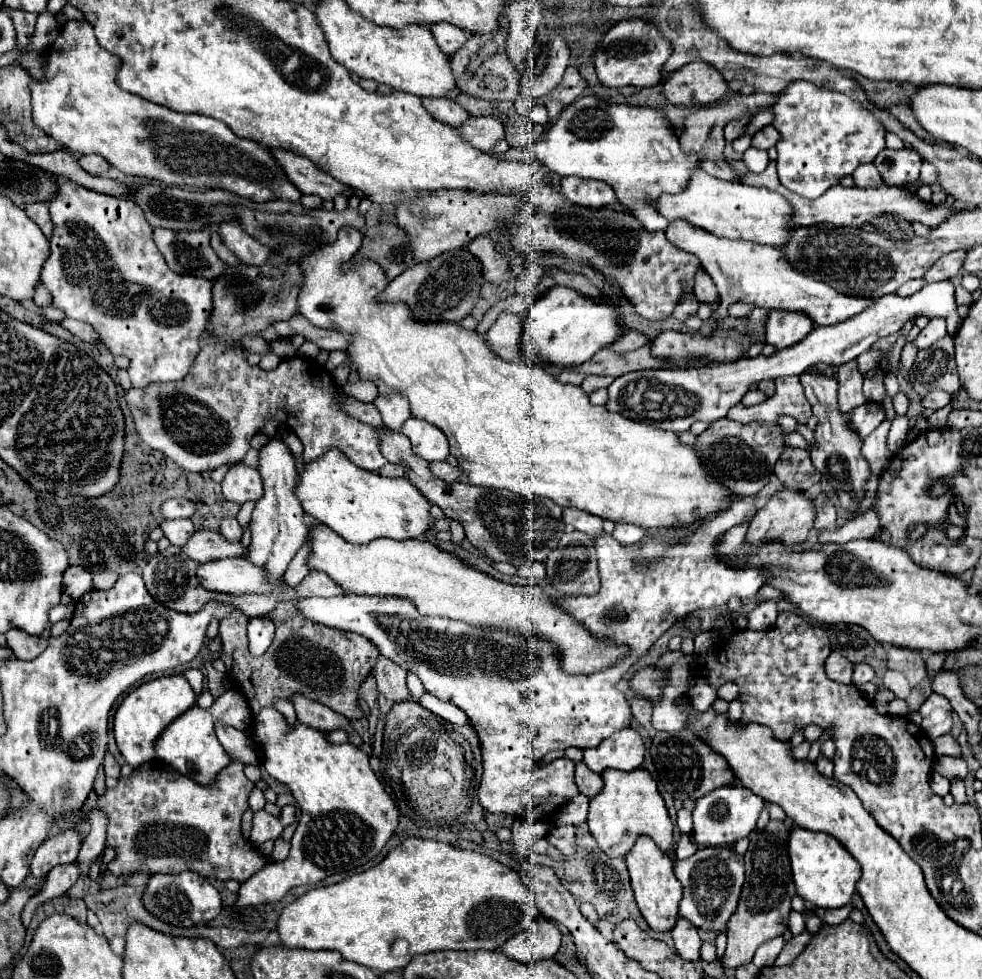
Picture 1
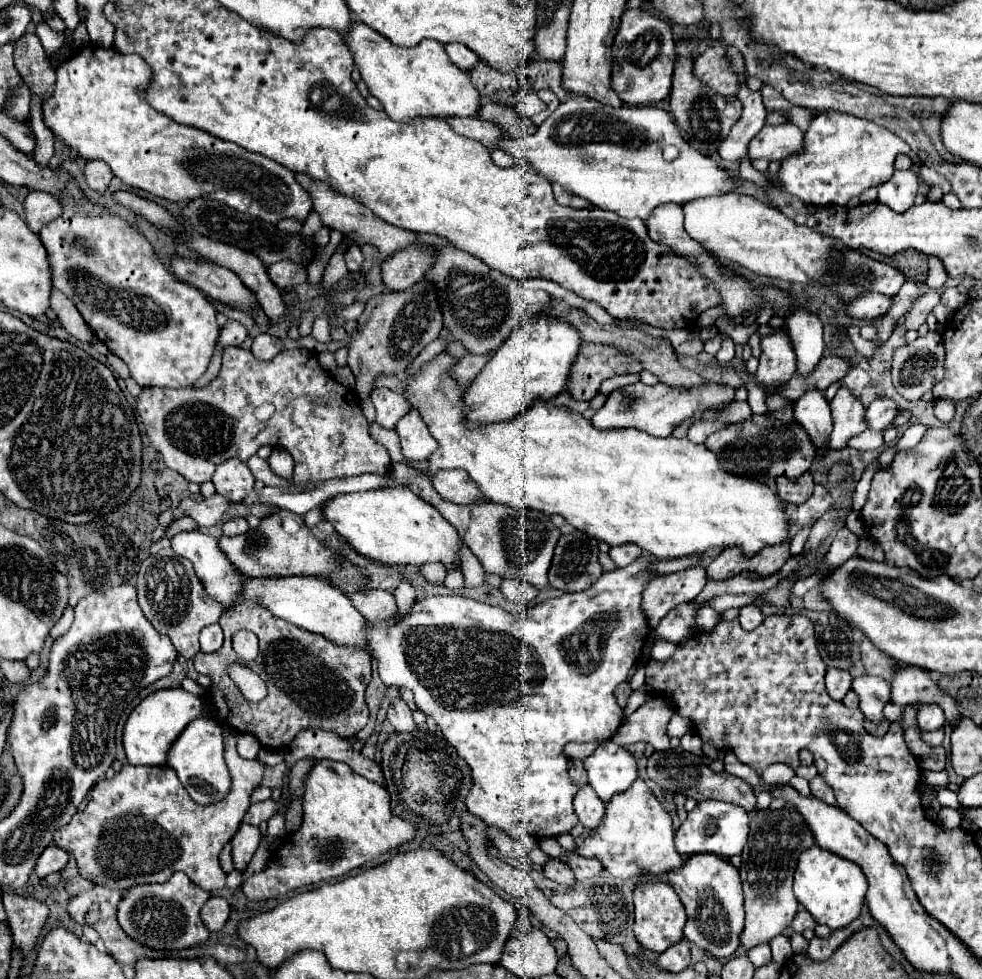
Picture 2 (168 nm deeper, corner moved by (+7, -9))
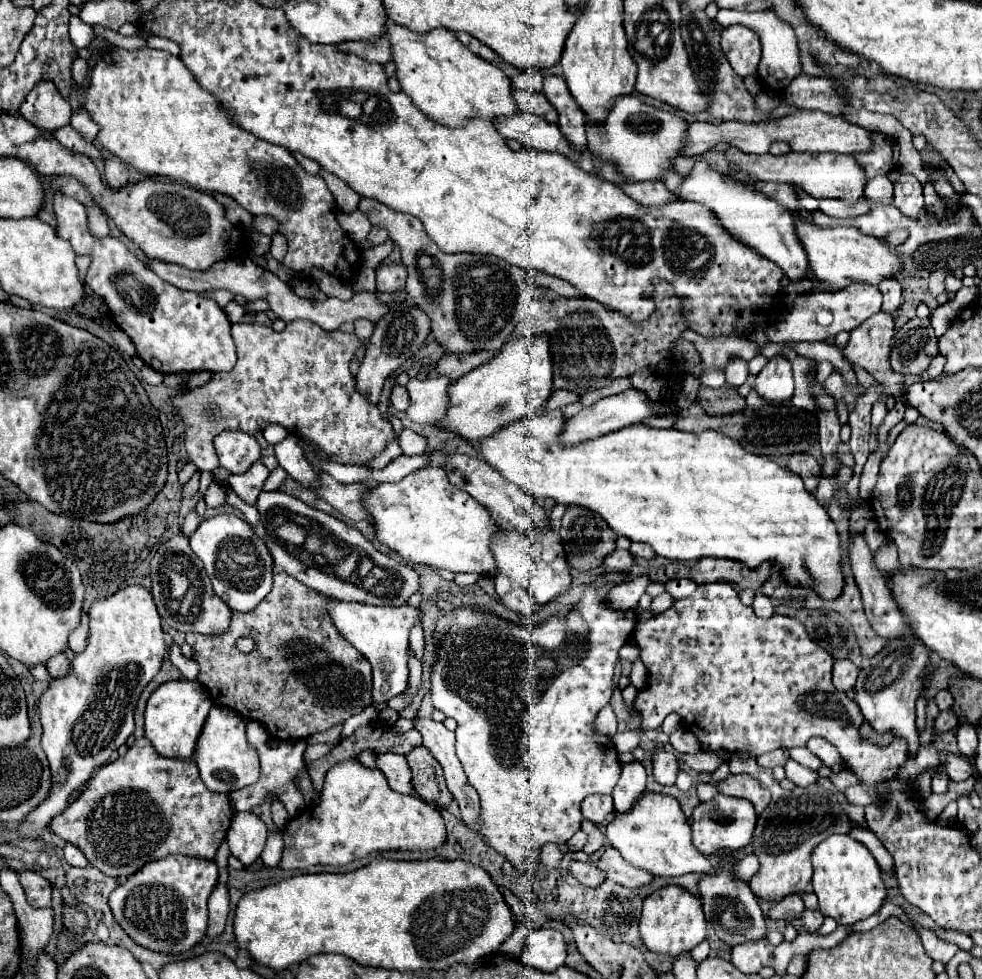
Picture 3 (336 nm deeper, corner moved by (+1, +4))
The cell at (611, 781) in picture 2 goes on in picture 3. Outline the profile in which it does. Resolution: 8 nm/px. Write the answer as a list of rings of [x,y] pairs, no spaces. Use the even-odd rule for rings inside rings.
[[[621,761],[619,765],[621,765],[621,775],[611,795],[615,801],[615,809],[625,811],[645,791],[647,775],[645,775],[645,767],[639,761],[631,761],[631,763]]]

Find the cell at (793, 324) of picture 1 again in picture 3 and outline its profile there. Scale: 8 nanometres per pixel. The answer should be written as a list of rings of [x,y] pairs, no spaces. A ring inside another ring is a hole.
[[[785,355],[771,357],[757,375],[757,393],[767,401],[785,401],[793,395],[791,361]]]

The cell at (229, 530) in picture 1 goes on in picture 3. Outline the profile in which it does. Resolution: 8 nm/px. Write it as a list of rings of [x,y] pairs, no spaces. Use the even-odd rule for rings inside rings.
[[[257,461],[257,465],[253,465],[253,469],[249,469],[249,473],[243,475],[229,475],[229,485],[233,485],[233,491],[247,503],[247,505],[255,505],[263,481],[267,479],[269,471],[265,469],[265,465],[261,461]]]

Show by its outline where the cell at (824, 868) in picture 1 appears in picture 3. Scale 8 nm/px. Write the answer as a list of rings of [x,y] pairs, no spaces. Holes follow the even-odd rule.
[[[829,835],[811,853],[813,865],[813,891],[819,897],[819,911],[825,917],[833,917],[839,925],[853,925],[861,919],[873,915],[883,899],[885,885],[881,879],[881,869],[865,845],[851,839],[849,835]]]

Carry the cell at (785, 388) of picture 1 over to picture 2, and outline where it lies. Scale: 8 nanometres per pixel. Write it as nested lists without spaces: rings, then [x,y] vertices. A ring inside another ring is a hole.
[[[697,418],[697,420],[693,420],[693,424],[691,424],[689,432],[687,432],[687,438],[691,442],[701,444],[701,442],[705,442],[705,438],[709,434],[721,430],[723,426],[727,426],[727,424],[725,422],[719,422],[719,420],[703,420],[703,418]]]

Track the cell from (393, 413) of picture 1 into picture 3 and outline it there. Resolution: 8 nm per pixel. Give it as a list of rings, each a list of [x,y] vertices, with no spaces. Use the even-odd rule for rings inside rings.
[[[395,385],[395,387],[393,387],[389,399],[391,399],[391,405],[393,405],[395,411],[405,411],[405,409],[409,407],[409,393],[407,393],[407,389],[401,387],[401,385]]]

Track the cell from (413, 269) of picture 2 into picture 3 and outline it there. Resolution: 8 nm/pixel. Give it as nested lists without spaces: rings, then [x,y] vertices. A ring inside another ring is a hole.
[[[383,263],[375,269],[375,273],[377,273],[377,291],[393,293],[405,287],[407,267],[403,263],[389,263],[389,265]]]

